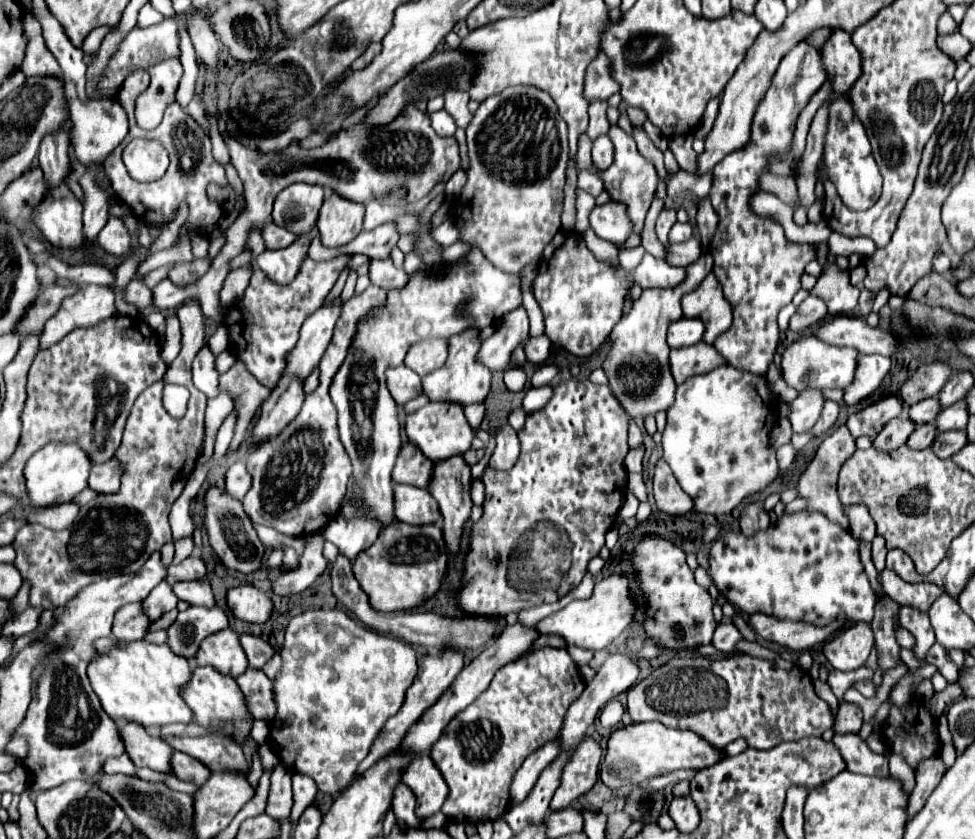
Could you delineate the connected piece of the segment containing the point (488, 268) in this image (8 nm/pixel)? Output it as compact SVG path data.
M470 249L464 257L448 263L444 271L428 271L418 269L416 273L408 275L408 283L402 289L388 291L388 307L380 311L376 319L366 319L360 323L360 333L356 335L356 343L352 345L350 355L342 363L340 371L334 375L330 397L338 409L338 427L340 427L340 439L344 443L344 449L352 461L354 467L354 481L358 489L362 491L360 499L346 499L340 507L340 515L344 519L350 517L370 517L380 523L380 527L388 527L396 521L394 515L394 491L392 491L392 469L400 451L400 425L398 425L398 411L396 403L386 387L386 375L384 371L388 367L396 367L404 361L408 349L414 343L420 343L428 337L444 337L450 339L452 335L464 333L468 329L484 329L492 323L498 323L506 313L522 305L522 293L520 293L520 281L516 275L508 275L494 267L480 249Z

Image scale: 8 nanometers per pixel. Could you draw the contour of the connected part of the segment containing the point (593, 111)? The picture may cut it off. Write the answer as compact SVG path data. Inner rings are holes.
M590 103L588 107L588 113L590 113L590 125L588 125L588 137L594 141L596 137L608 133L610 129L610 121L606 117L606 109L608 109L608 103Z

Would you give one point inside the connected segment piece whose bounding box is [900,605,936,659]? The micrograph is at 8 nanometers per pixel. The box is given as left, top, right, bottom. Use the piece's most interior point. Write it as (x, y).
(917, 622)

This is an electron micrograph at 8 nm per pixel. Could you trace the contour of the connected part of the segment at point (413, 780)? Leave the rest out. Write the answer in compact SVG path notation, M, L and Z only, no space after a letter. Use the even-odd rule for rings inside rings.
M416 755L412 763L402 771L400 781L412 787L412 791L416 793L416 813L420 817L430 817L436 811L440 811L444 799L448 797L446 781L432 763L430 755Z

